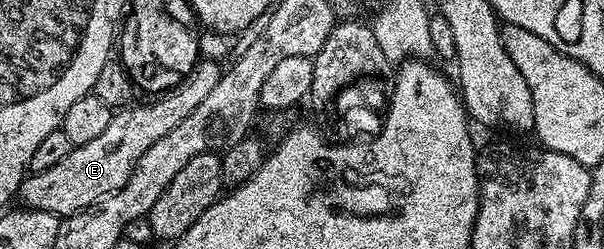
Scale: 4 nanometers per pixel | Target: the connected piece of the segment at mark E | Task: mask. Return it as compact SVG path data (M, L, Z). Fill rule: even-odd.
M199 61L172 90L160 94L154 100L156 103L143 103L140 107L128 105L116 110L105 133L100 133L86 145L72 147L69 157L57 161L57 165L28 174L24 178L17 192L18 198L23 198L22 206L66 217L76 215L81 209L93 205L93 201L103 195L121 189L125 181L129 181L145 149L161 141L161 137L165 137L169 129L174 129L179 122L185 121L185 117L189 117L189 113L193 113L193 109L197 109L197 105L205 101L205 96L212 91L213 85L217 85L220 74L218 62Z

